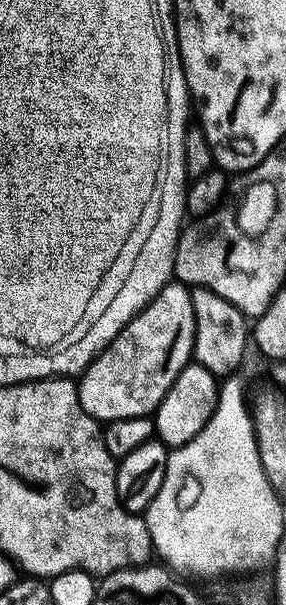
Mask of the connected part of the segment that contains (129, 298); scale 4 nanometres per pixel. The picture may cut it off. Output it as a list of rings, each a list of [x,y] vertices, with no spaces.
[[[169,151],[166,156],[166,179],[160,186],[158,218],[154,222],[154,230],[150,230],[150,238],[146,238],[146,246],[142,246],[142,251],[134,262],[134,270],[130,270],[126,282],[122,282],[122,290],[118,290],[114,302],[110,302],[111,308],[114,308],[118,314],[128,312],[129,318],[133,320],[143,308],[150,306],[150,302],[154,302],[154,298],[158,298],[158,294],[167,284],[173,283],[176,275],[174,262],[178,242],[186,227],[184,216],[186,217],[188,212],[189,180],[183,151]]]

